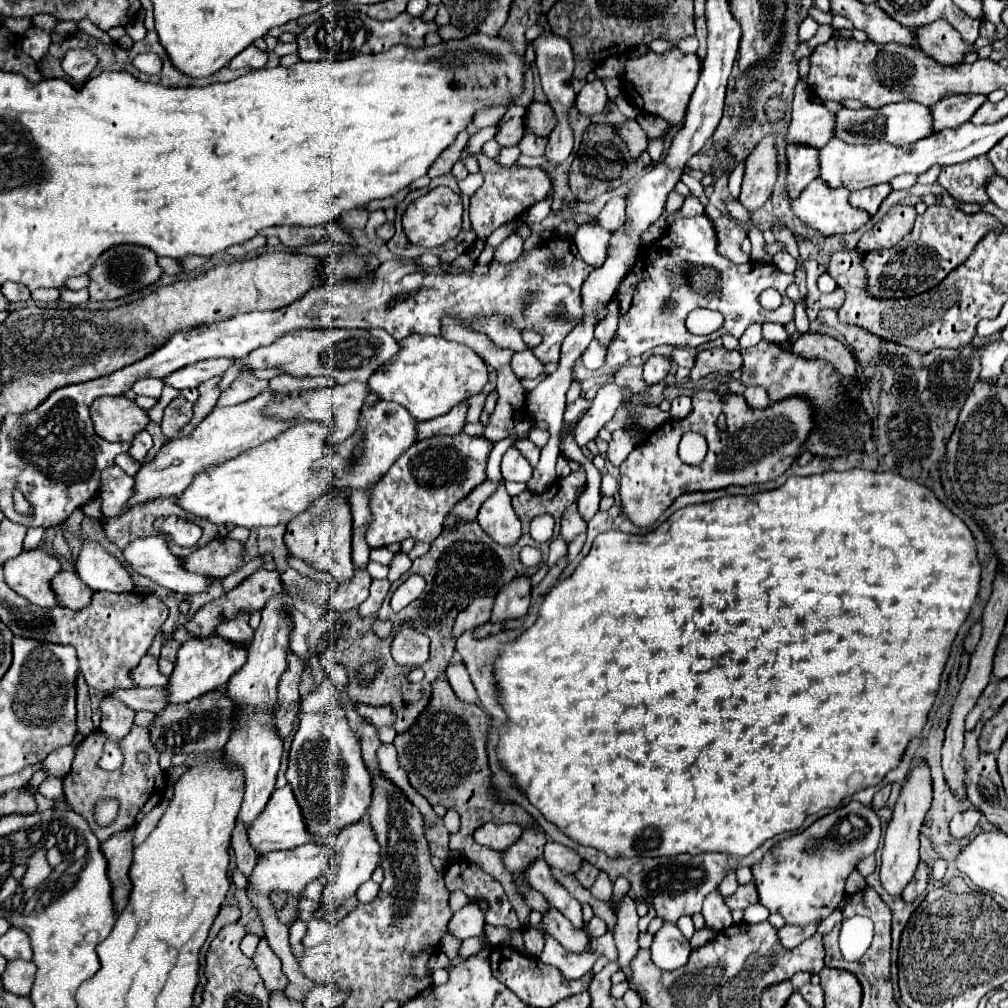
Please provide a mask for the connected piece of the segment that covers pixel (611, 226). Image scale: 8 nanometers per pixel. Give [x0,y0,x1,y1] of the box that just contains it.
[597,195,625,231]

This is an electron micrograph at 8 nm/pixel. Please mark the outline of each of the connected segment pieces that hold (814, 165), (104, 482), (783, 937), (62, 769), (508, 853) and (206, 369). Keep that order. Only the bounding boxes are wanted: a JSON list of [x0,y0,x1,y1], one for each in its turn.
[[787,143,819,199],[101,465,135,519],[779,925,817,949],[43,745,75,777],[501,825,545,873],[163,357,235,391]]

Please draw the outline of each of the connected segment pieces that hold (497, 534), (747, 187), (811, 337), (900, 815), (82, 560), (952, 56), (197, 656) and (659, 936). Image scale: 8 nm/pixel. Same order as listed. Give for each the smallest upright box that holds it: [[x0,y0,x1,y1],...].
[[477,487,521,547],[739,135,777,211],[793,333,857,379],[881,763,931,897],[75,543,133,593],[913,19,975,65],[169,633,249,703],[651,921,691,971]]

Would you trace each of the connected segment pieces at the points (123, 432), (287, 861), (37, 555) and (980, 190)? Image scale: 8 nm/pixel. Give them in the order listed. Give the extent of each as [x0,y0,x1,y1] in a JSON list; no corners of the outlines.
[[91,397,151,441],[249,841,331,895],[3,545,61,607],[939,156,995,203]]

